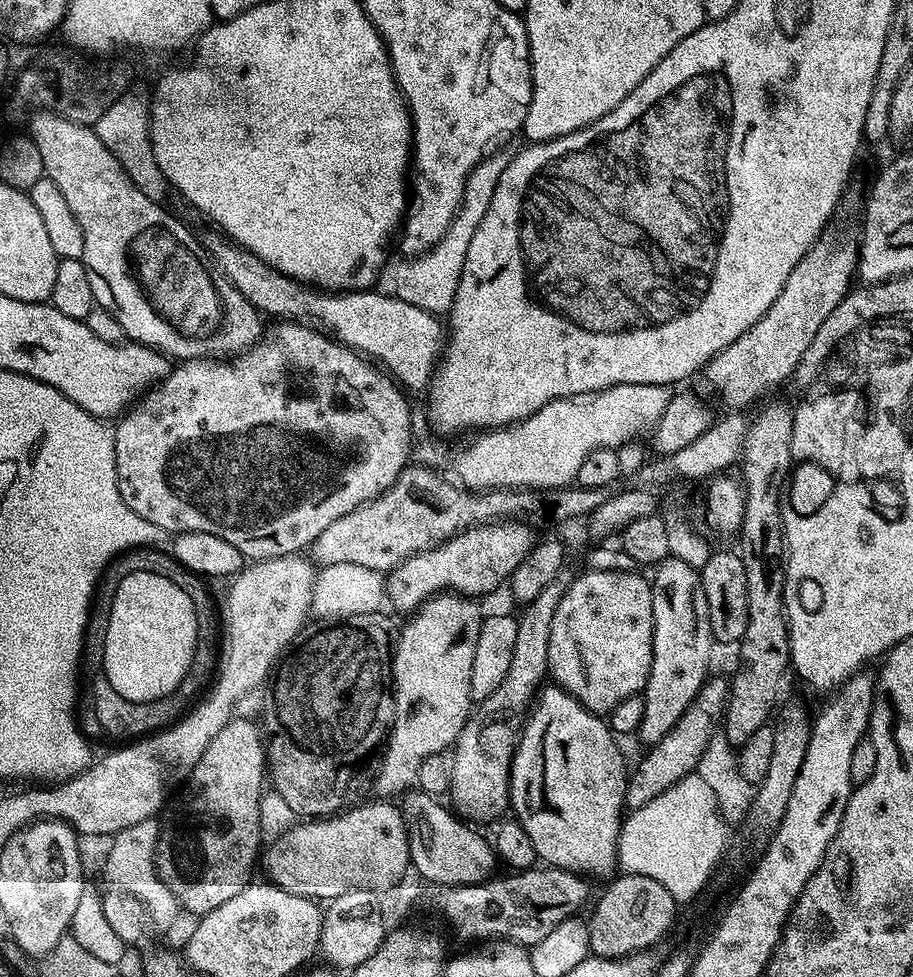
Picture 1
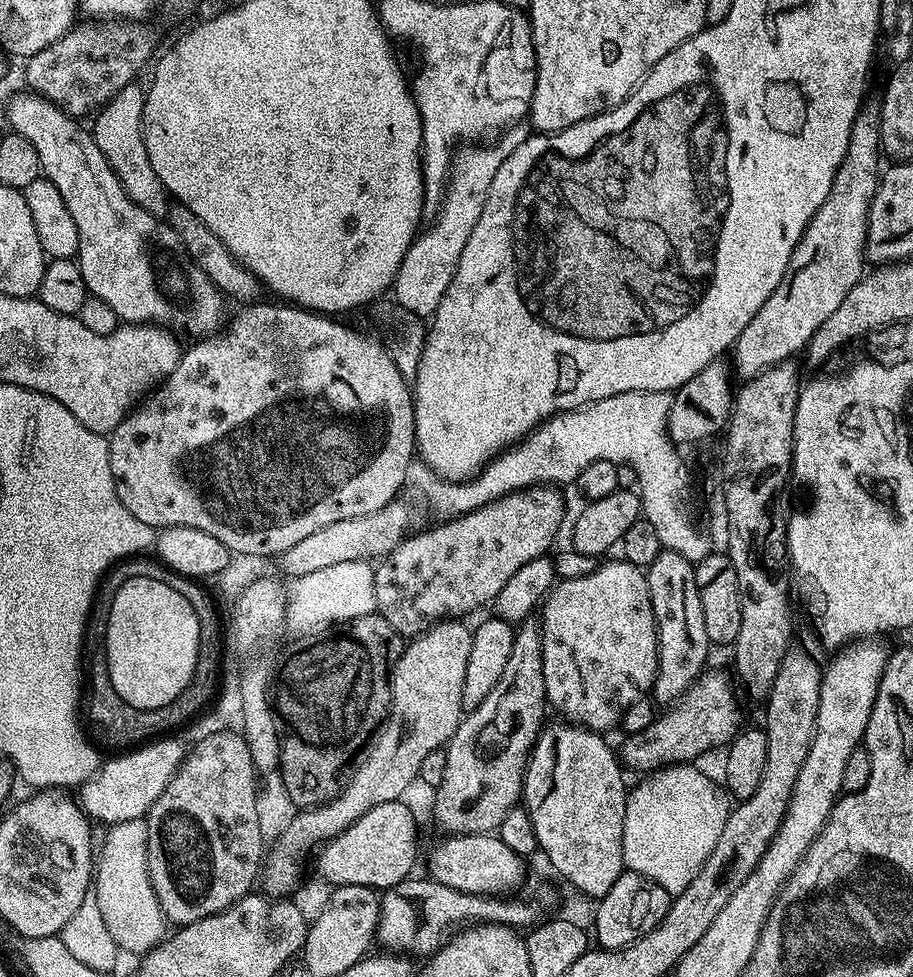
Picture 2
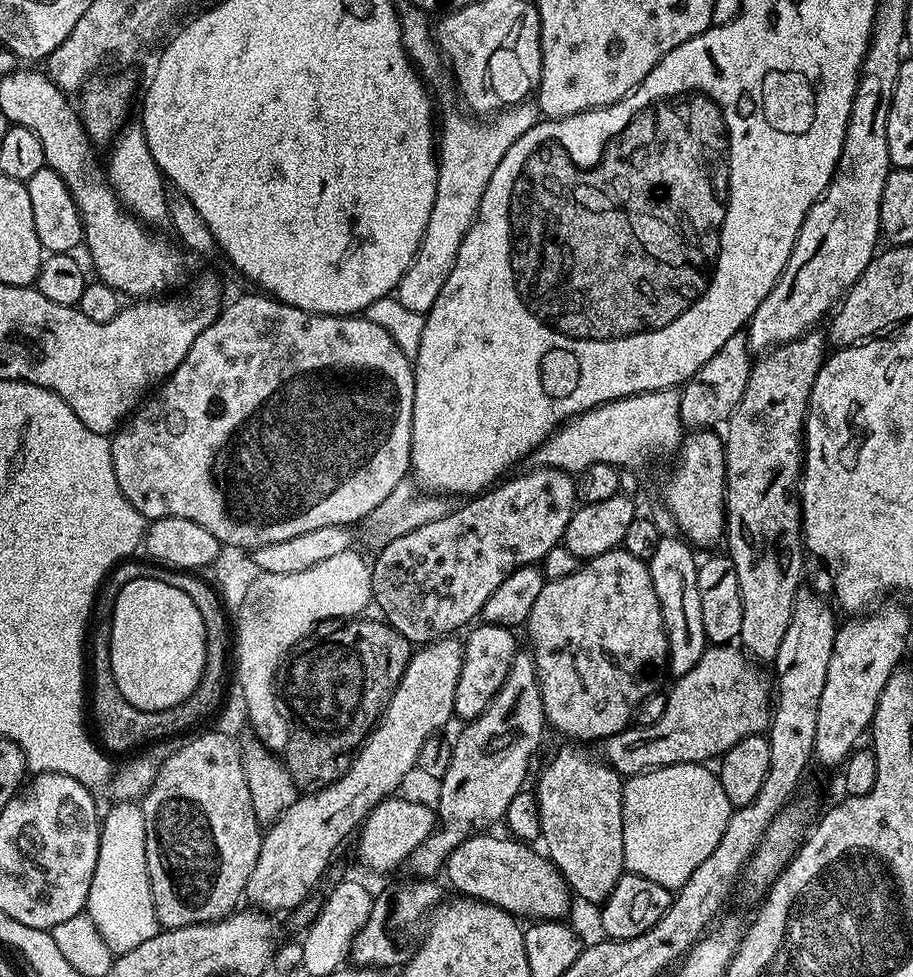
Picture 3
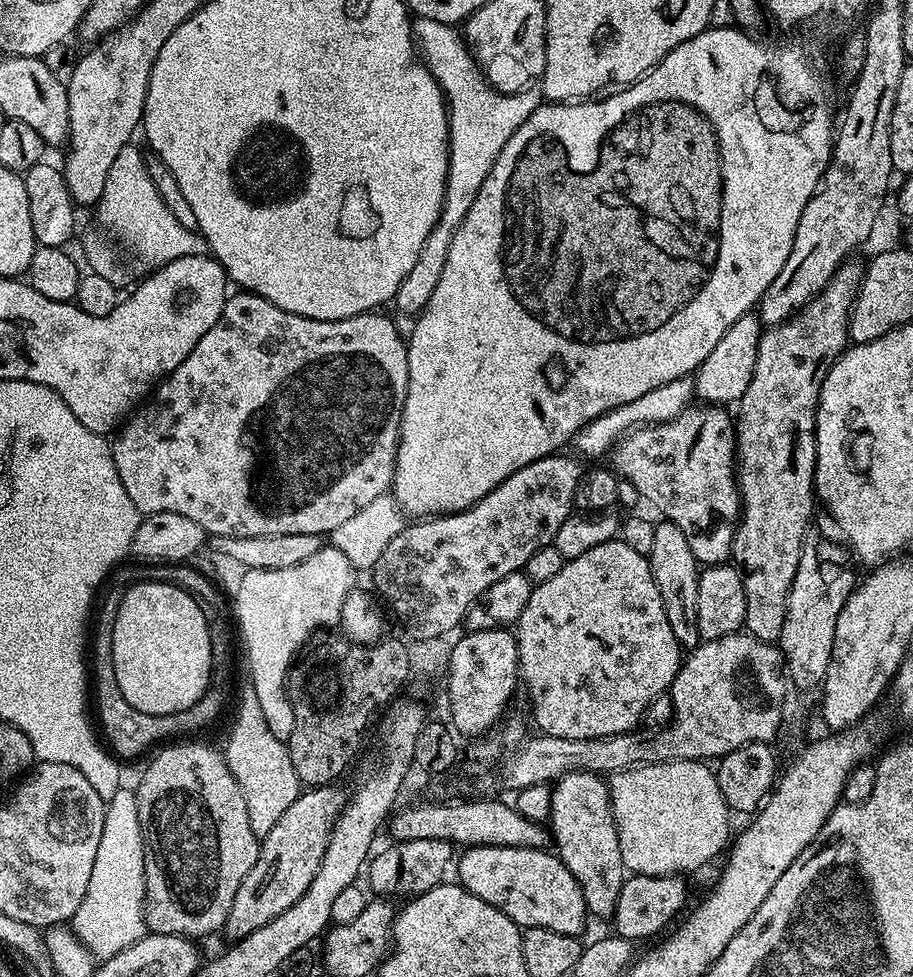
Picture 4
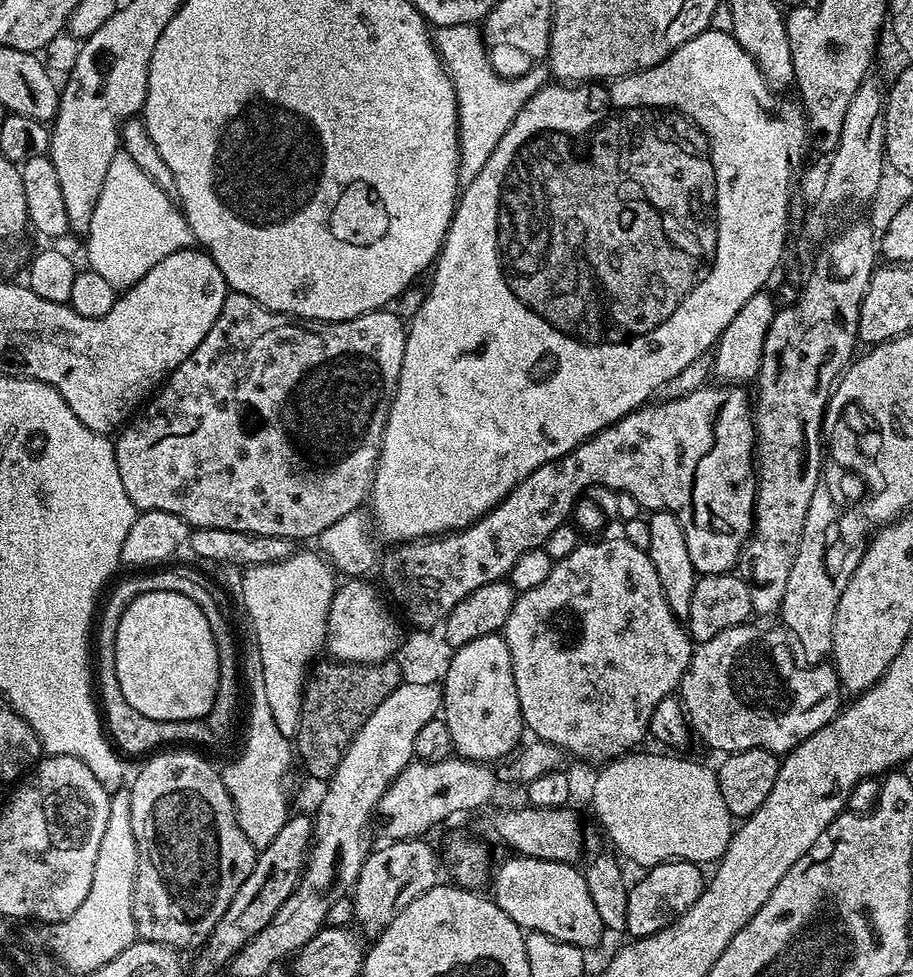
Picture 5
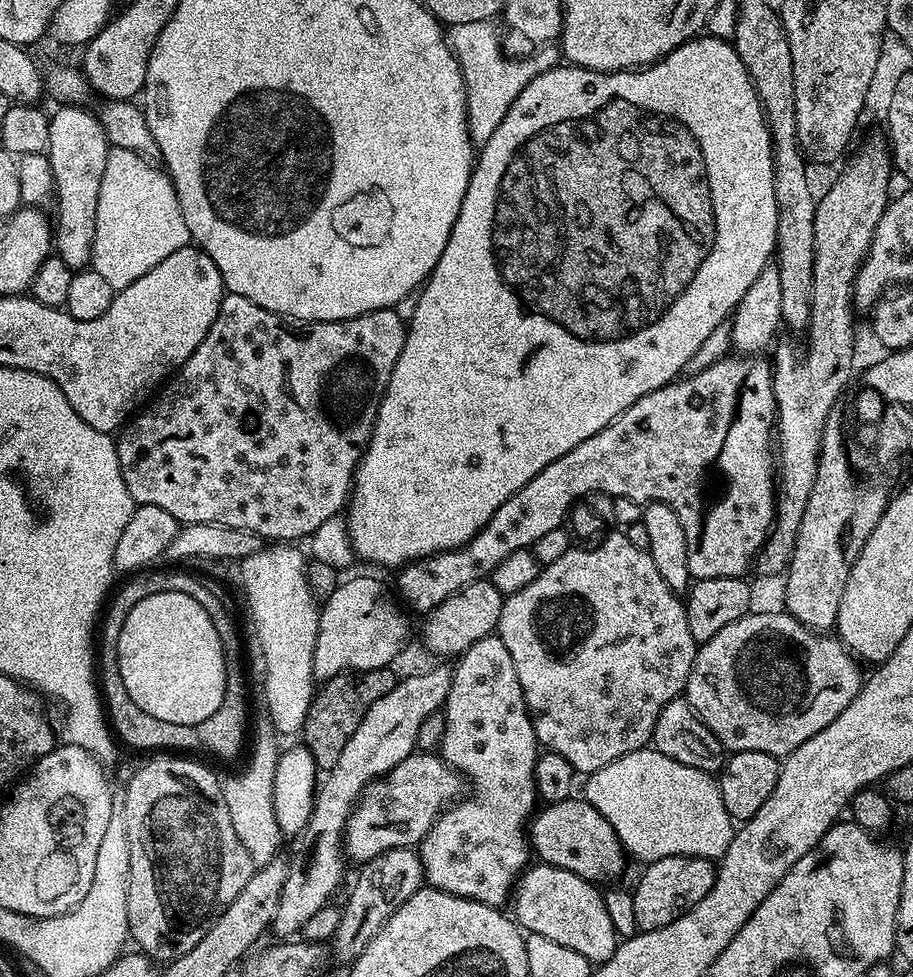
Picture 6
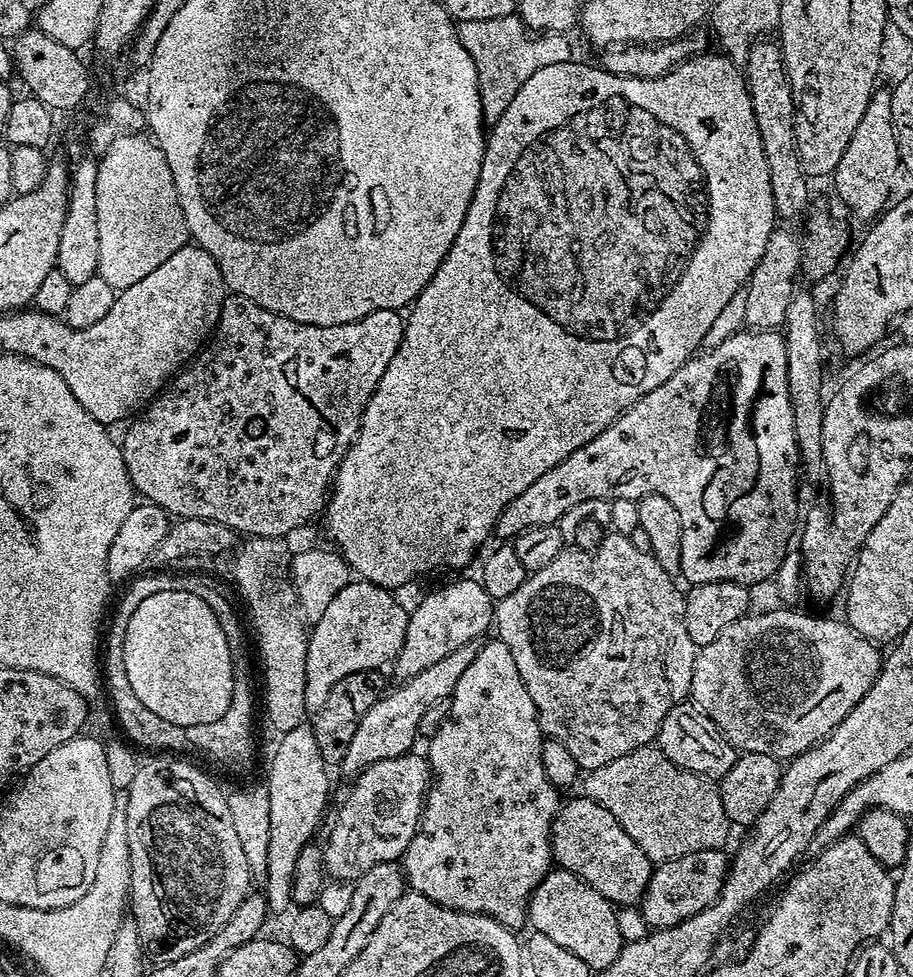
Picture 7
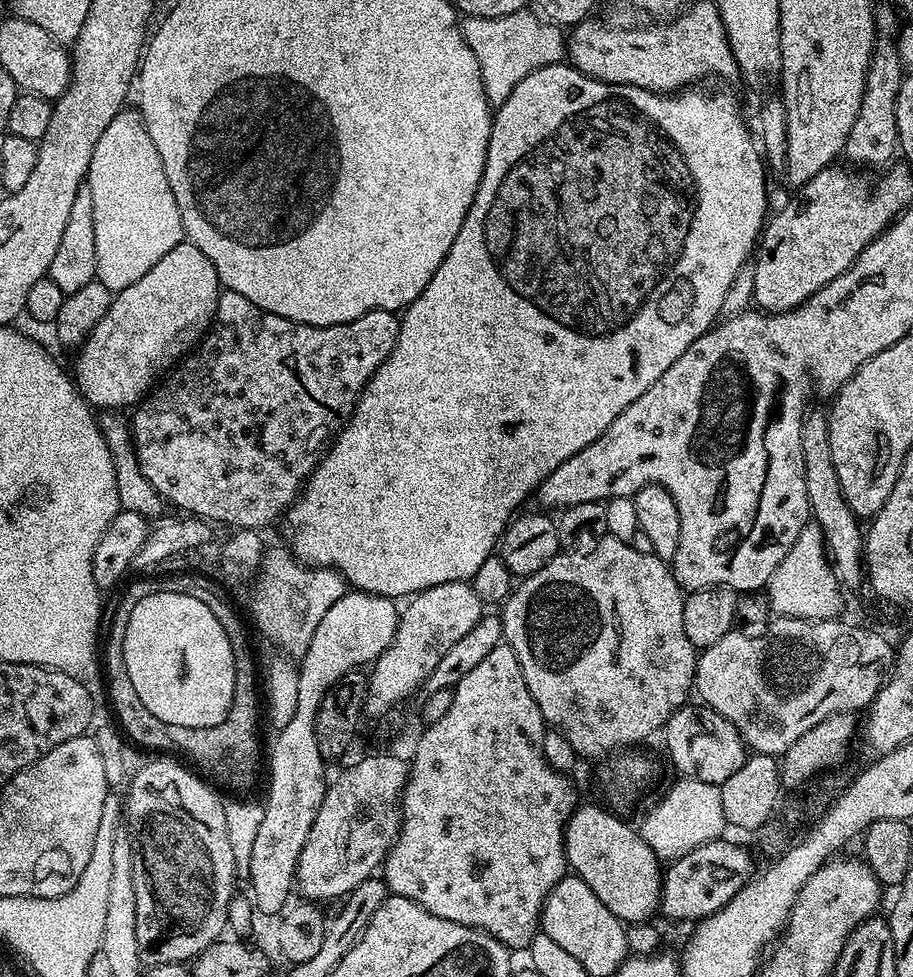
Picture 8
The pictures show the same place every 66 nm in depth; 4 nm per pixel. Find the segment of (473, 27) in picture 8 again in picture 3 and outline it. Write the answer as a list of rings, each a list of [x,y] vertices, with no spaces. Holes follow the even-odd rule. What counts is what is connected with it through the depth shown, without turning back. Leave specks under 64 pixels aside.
[[[401,3],[398,8],[402,46],[427,87],[435,95],[436,92],[440,95],[440,104],[444,107],[444,129],[438,132],[438,186],[434,206],[430,210],[430,222],[426,222],[420,248],[406,274],[402,274],[394,296],[400,299],[406,311],[427,314],[434,306],[434,298],[438,298],[438,290],[442,290],[442,286],[446,286],[446,278],[450,278],[458,250],[476,220],[482,206],[482,194],[486,194],[486,186],[490,186],[490,178],[494,178],[498,162],[502,162],[506,150],[510,150],[510,146],[514,146],[526,130],[539,124],[542,117],[539,103],[523,102],[513,103],[491,118],[463,120],[456,109],[458,92],[454,87],[454,77],[436,42],[433,25],[428,25],[429,17],[424,9],[408,4]]]

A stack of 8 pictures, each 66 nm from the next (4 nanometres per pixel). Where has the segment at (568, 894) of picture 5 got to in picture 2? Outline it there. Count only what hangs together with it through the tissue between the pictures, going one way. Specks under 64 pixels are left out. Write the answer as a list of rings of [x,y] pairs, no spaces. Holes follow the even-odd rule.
[[[448,834],[432,852],[428,860],[431,879],[442,882],[454,890],[469,892],[475,896],[502,896],[512,894],[524,880],[525,857],[506,846],[496,834],[461,836]]]

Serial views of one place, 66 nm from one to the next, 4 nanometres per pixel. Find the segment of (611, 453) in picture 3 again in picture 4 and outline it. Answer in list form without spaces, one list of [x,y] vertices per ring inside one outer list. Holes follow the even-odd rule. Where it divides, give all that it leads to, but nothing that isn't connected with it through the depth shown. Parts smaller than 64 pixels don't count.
[[[691,375],[678,378],[674,382],[666,382],[666,386],[654,386],[650,394],[642,394],[642,398],[634,398],[634,402],[626,402],[594,418],[576,436],[574,448],[577,448],[584,456],[607,457],[616,447],[616,441],[623,440],[629,432],[649,424],[665,424],[667,420],[673,420],[675,416],[682,414],[694,399],[695,379]]]

